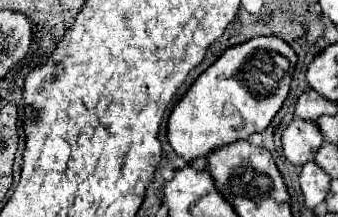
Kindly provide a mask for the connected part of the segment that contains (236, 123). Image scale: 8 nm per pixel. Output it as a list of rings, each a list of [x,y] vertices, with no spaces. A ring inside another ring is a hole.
[[[253,37],[241,45],[229,47],[195,81],[195,85],[187,91],[187,95],[175,105],[169,117],[169,133],[167,133],[173,151],[189,163],[197,157],[207,157],[209,153],[213,153],[223,145],[247,139],[251,133],[265,131],[289,95],[295,65],[297,65],[295,51],[279,37]]]

